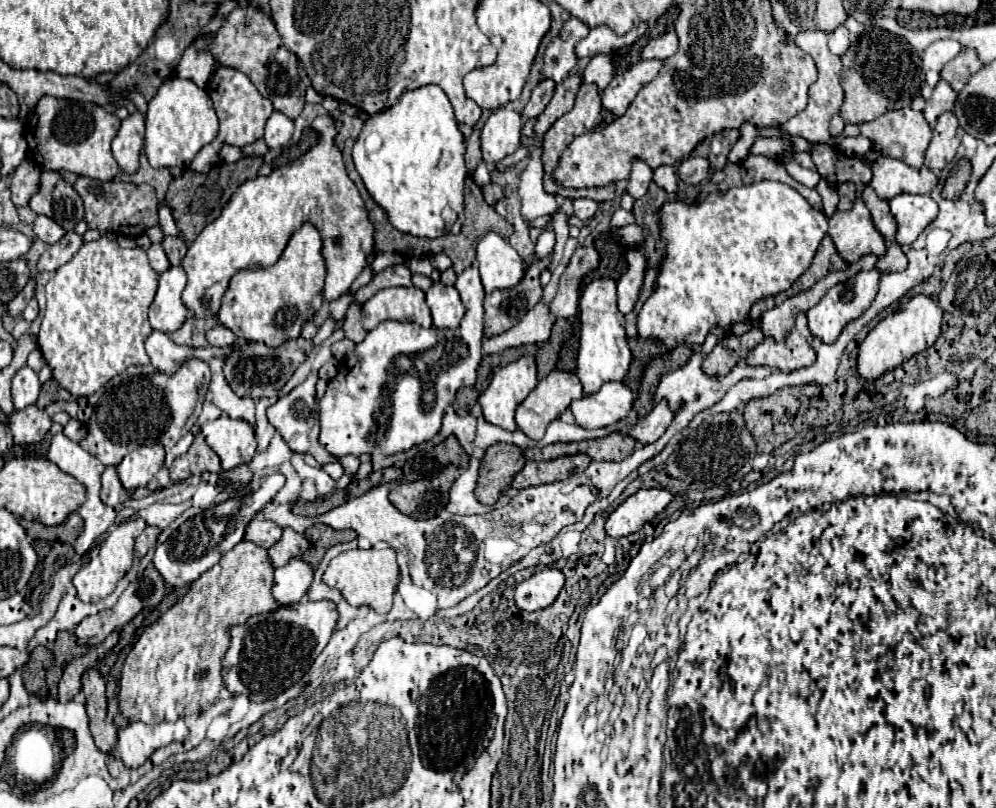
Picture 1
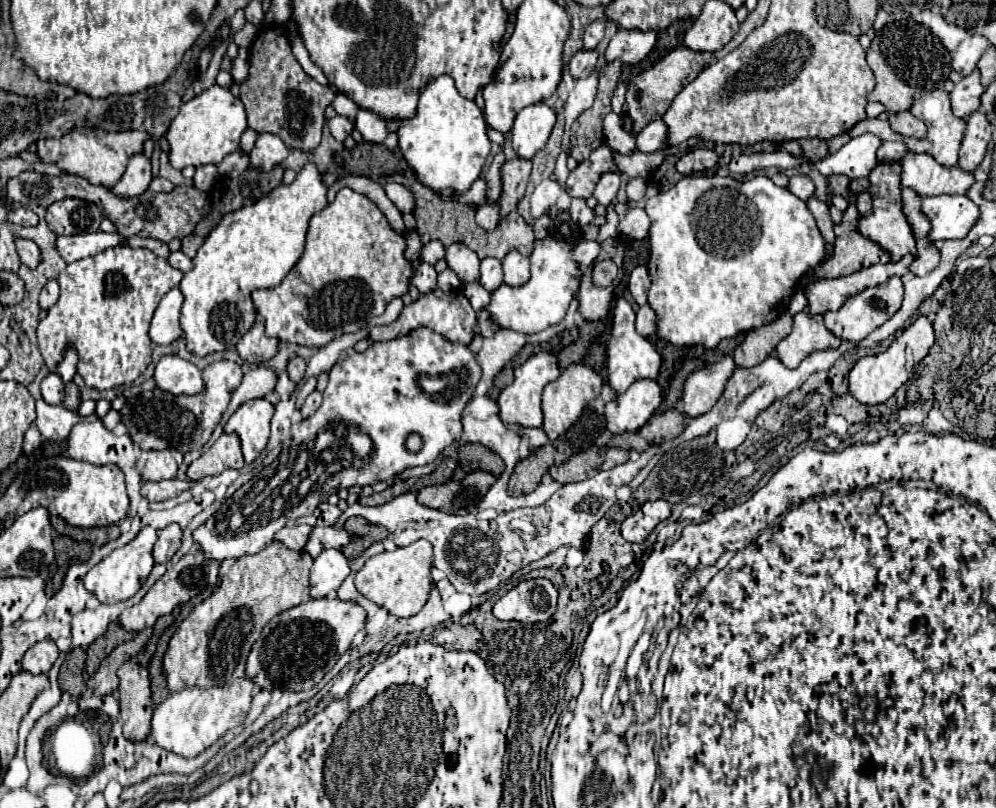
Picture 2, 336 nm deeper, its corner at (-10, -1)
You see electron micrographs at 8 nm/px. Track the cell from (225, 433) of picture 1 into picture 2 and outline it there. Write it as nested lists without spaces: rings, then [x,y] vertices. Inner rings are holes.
[[[252,399],[242,403],[226,421],[226,433],[238,433],[246,463],[252,463],[266,447],[270,433],[274,405],[266,399]]]

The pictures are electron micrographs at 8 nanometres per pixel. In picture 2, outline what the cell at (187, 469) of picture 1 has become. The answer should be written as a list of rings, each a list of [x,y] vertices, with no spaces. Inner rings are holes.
[[[224,433],[210,449],[206,449],[188,467],[188,477],[200,481],[206,475],[218,475],[224,469],[242,469],[244,457],[240,451],[240,437],[236,433]]]

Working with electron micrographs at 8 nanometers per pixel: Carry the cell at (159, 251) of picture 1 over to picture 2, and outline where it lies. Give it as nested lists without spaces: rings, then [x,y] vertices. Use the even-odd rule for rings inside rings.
[[[174,251],[174,253],[170,253],[170,257],[168,257],[168,263],[172,265],[172,267],[176,267],[176,269],[180,269],[182,273],[188,273],[190,269],[192,269],[192,261],[182,253],[182,251]]]

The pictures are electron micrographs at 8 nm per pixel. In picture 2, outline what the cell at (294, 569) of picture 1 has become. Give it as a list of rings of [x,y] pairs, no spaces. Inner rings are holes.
[[[326,549],[320,557],[314,559],[314,565],[310,571],[312,599],[334,593],[348,575],[350,575],[350,565],[344,553],[340,549]]]

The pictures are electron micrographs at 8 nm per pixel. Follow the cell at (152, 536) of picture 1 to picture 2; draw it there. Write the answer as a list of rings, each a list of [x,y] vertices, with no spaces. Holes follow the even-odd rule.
[[[172,523],[158,533],[158,541],[154,545],[154,561],[168,563],[172,555],[180,549],[180,545],[182,545],[182,529],[176,523]]]

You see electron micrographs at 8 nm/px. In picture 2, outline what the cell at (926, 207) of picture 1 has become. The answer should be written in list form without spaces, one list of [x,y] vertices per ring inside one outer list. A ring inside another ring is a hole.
[[[966,195],[924,197],[922,211],[932,223],[930,239],[964,239],[980,219],[978,205]]]

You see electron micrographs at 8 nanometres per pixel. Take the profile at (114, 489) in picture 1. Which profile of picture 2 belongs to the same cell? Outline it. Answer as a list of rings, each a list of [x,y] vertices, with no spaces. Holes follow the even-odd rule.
[[[168,479],[168,481],[158,481],[158,483],[146,481],[142,485],[142,497],[146,497],[148,501],[166,501],[194,485],[196,485],[194,481],[180,481],[180,479]]]

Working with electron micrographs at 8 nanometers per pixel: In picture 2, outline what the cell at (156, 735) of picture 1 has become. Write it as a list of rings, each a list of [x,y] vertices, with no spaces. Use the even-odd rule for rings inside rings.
[[[246,677],[236,679],[224,687],[192,687],[174,691],[154,709],[152,717],[152,739],[156,745],[182,755],[196,757],[220,737],[224,737],[230,729],[240,727],[250,711],[250,703],[258,685]]]

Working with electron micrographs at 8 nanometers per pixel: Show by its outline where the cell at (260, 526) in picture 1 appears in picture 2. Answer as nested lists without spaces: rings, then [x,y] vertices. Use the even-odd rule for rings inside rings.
[[[290,523],[290,525],[286,525],[282,531],[278,531],[278,533],[274,535],[274,539],[280,541],[280,543],[284,543],[284,545],[290,547],[290,549],[298,549],[298,551],[300,551],[300,549],[304,549],[304,545],[308,543],[310,531],[312,531],[310,525]]]

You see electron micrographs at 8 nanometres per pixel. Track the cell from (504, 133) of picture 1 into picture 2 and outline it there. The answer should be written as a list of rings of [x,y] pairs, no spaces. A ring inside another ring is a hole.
[[[544,103],[524,107],[512,127],[512,147],[520,159],[532,159],[548,141],[556,113]]]

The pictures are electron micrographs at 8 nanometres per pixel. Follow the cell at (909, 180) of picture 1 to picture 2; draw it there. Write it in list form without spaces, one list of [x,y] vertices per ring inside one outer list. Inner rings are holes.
[[[908,151],[902,159],[902,187],[912,187],[920,197],[966,195],[972,183],[972,173],[960,167],[944,167],[932,155]]]

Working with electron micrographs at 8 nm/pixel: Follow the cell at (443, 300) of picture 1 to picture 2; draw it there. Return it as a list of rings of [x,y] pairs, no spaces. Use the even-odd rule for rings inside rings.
[[[552,231],[542,241],[536,241],[534,253],[532,253],[530,281],[524,283],[522,287],[500,285],[496,291],[492,291],[492,301],[490,305],[486,305],[486,309],[490,311],[498,327],[510,327],[522,333],[538,333],[564,319],[568,305],[578,291],[580,277],[582,277],[580,263],[572,259],[572,251],[578,245],[578,241],[580,241],[578,235],[564,237],[556,231]]]

